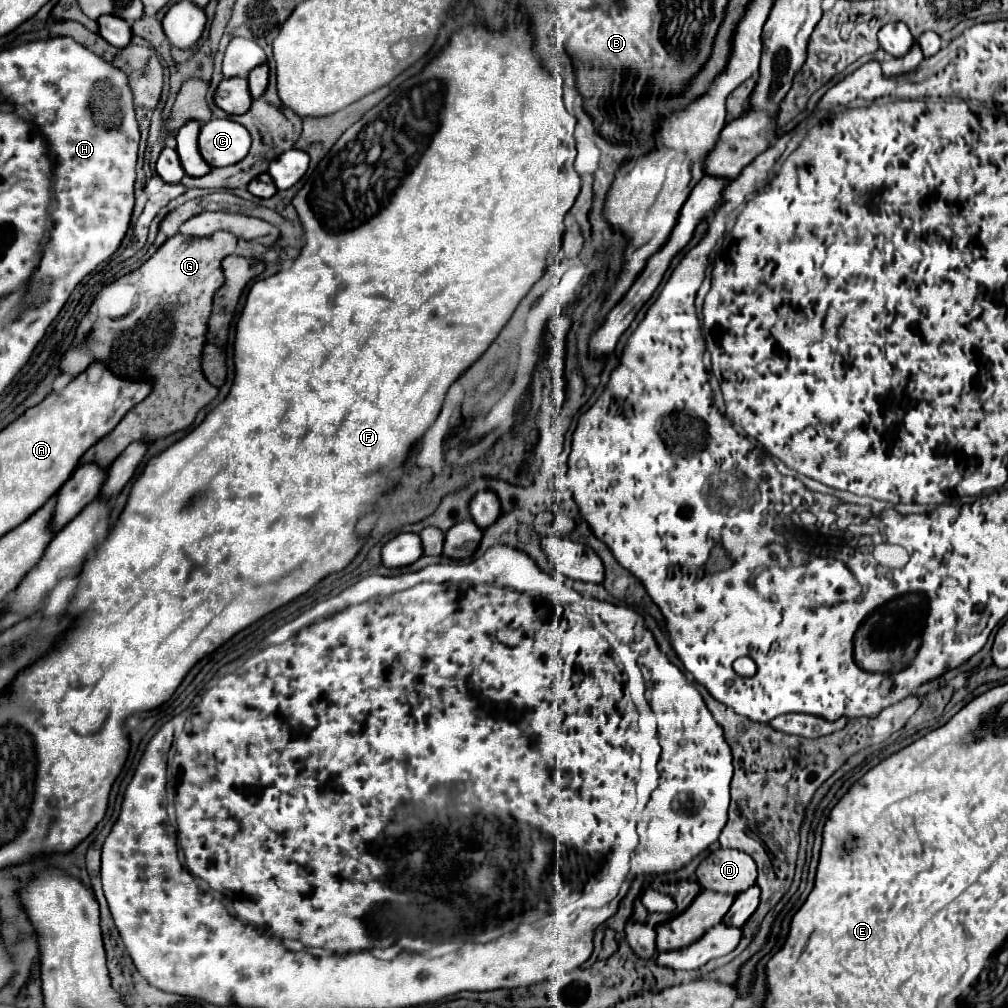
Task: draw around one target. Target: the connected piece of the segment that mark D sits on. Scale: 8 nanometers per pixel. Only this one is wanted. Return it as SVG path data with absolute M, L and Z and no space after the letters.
M719 848L711 852L697 868L697 878L703 888L739 894L757 880L755 860L733 848Z

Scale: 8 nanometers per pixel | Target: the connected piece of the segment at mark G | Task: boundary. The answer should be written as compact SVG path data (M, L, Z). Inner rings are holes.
M225 230L205 238L175 234L141 268L125 276L127 280L133 278L137 286L135 304L127 316L111 320L87 314L79 324L73 346L61 360L61 372L77 376L89 364L103 362L113 374L153 380L149 398L129 410L111 434L91 446L81 464L95 462L107 468L135 440L157 440L189 428L199 410L215 400L219 390L207 382L201 370L201 354L207 342L213 296L225 282L221 260L233 254L235 246L237 238Z

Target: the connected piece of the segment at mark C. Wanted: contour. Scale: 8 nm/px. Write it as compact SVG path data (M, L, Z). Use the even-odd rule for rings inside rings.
M209 120L201 126L199 150L209 166L231 166L249 152L251 136L247 128L233 120ZM229 162L229 164L215 164Z

